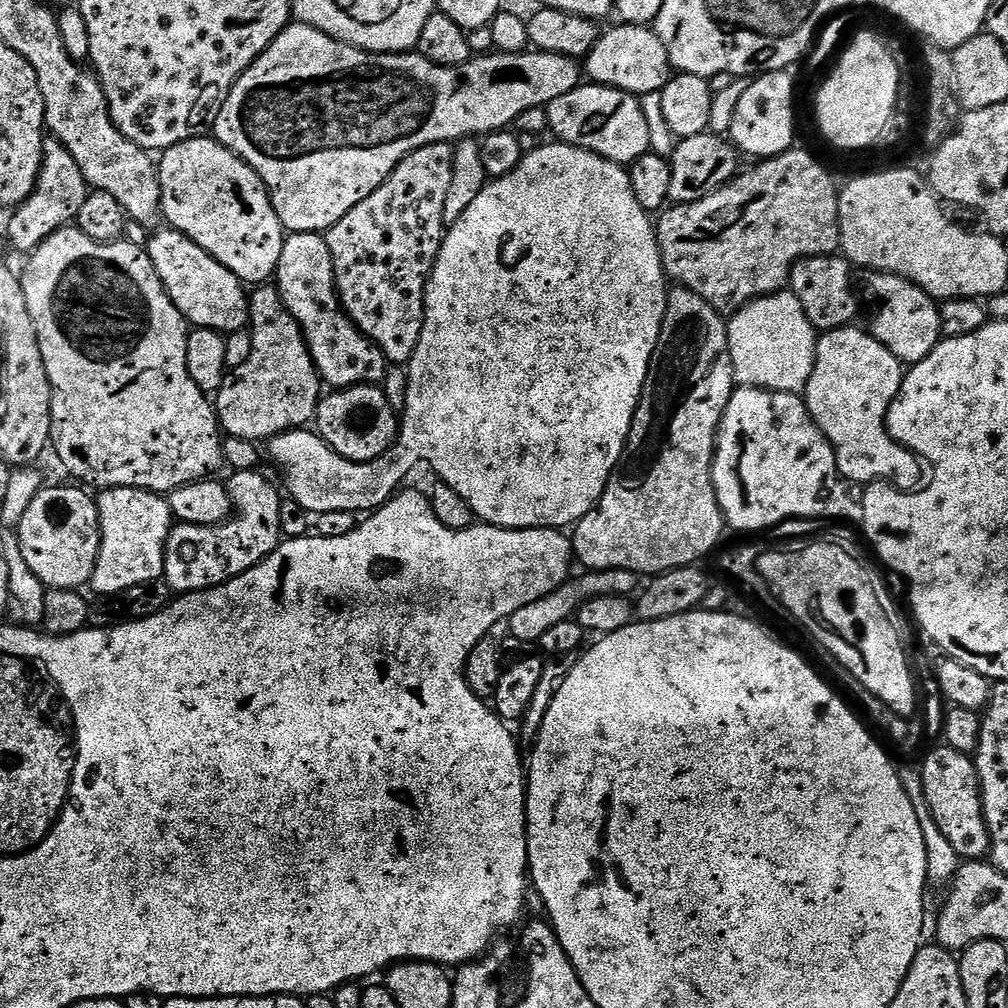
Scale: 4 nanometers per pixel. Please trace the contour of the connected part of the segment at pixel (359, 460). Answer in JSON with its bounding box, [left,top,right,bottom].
[314,384,400,466]

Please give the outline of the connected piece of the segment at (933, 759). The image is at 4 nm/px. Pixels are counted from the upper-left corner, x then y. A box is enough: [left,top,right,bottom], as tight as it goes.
[922,746,990,861]

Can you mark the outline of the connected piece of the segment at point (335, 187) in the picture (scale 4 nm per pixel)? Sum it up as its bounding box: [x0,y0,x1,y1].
[214,22,581,234]

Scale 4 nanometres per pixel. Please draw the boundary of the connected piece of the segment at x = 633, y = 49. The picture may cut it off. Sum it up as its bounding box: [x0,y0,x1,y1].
[582,23,674,97]

